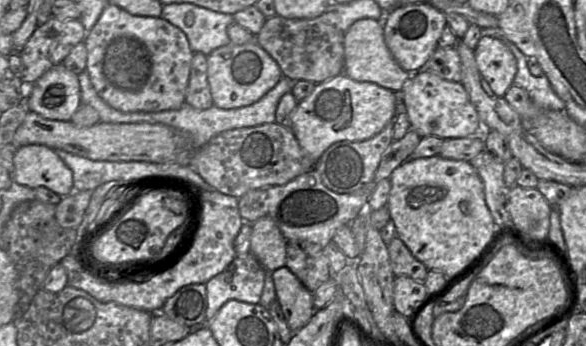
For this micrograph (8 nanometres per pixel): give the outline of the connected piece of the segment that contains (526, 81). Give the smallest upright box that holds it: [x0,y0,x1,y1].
[481,28,565,111]

